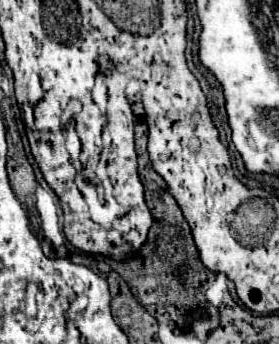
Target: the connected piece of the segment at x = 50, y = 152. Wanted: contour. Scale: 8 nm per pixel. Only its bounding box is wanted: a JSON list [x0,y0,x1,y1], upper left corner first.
[27,131,153,259]

